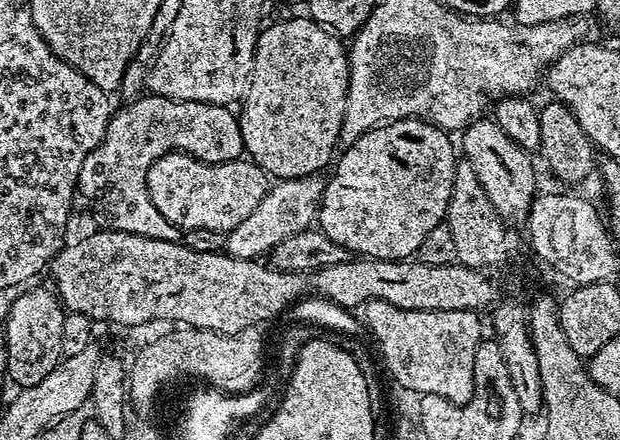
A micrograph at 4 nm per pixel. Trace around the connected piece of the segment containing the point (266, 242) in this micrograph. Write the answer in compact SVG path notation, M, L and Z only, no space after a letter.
M285 179L278 180L266 193L258 207L243 219L237 228L226 234L224 250L235 258L256 260L266 256L272 249L281 245L287 238L294 237L303 230L310 228L317 220L317 210L321 200L322 182L317 179L310 180L309 185L301 193L302 205L297 205L293 193L289 190L290 182Z

